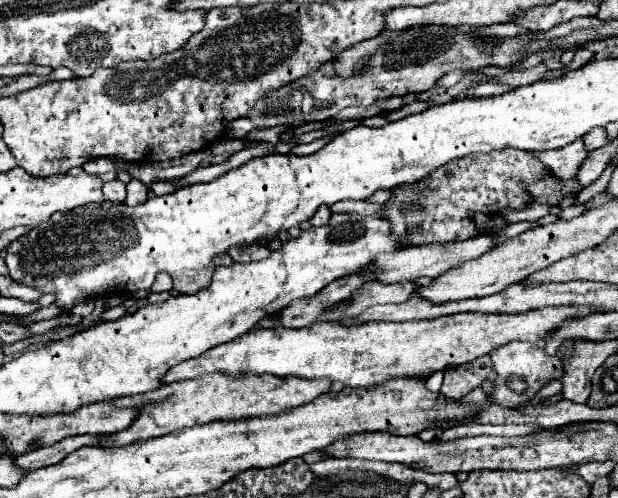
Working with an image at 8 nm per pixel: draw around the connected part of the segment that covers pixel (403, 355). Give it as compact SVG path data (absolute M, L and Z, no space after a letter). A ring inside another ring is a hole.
M543 308L525 314L477 314L463 312L455 316L443 316L435 320L415 322L373 322L361 326L341 326L333 322L315 322L305 328L271 328L251 330L247 336L239 336L227 344L219 344L195 360L177 364L163 376L163 384L179 380L197 380L207 374L273 374L279 378L297 376L303 380L329 380L341 382L347 388L371 388L379 386L387 378L427 378L437 370L449 366L467 364L479 356L485 356L513 340L539 342L553 332L563 320L587 316L591 308ZM547 330L547 332L533 332Z

